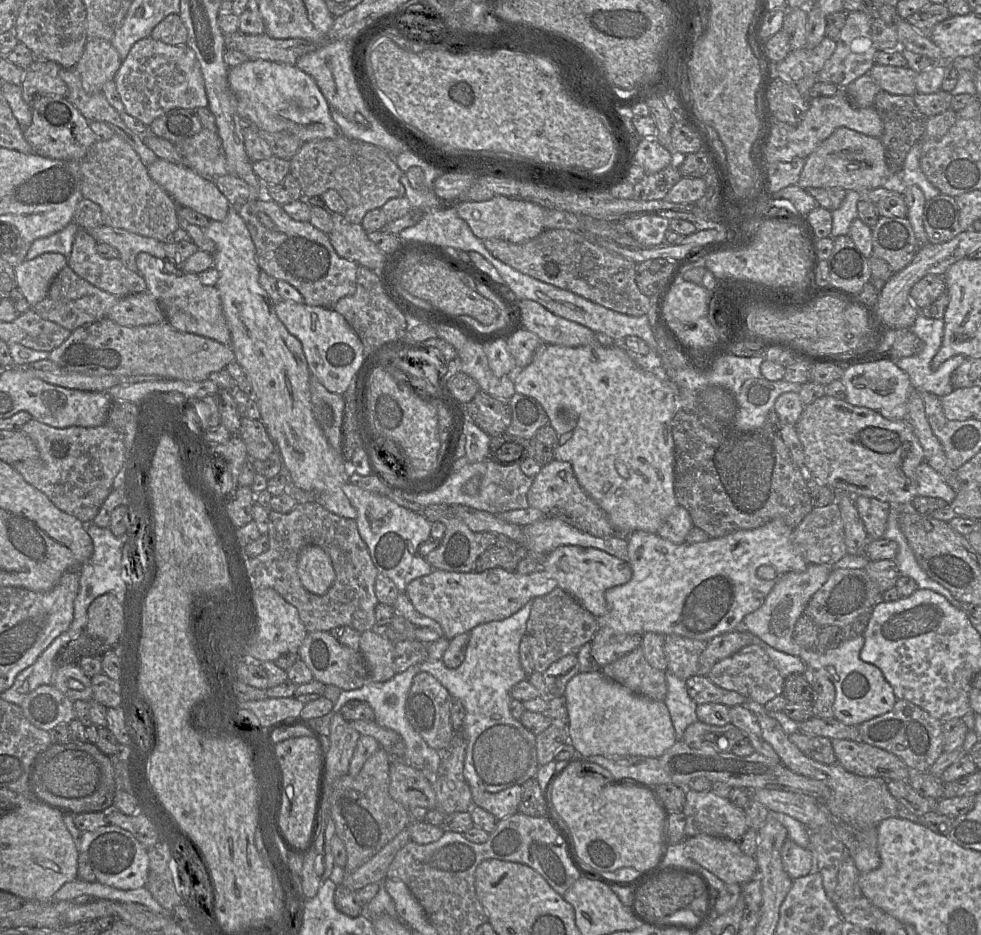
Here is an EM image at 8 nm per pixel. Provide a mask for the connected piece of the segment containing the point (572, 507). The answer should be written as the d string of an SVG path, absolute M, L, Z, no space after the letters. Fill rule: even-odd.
M553 459L542 466L541 471L533 478L527 499L530 507L539 509L546 517L559 518L595 537L612 537L619 534L607 514L581 487L569 462Z

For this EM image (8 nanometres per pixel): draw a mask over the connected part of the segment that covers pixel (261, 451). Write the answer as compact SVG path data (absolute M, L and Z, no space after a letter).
M241 417L239 436L246 444L248 455L258 460L265 461L276 449L261 420Z

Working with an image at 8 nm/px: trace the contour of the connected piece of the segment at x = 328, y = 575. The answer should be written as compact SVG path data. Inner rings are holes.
M307 545L300 551L298 574L303 586L316 595L326 594L335 581L330 556L316 545Z

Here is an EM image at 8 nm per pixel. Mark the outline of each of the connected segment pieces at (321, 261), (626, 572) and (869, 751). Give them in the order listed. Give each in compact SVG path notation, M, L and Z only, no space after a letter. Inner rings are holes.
M264 190L261 198L247 201L242 206L237 207L237 212L250 232L260 270L277 280L284 280L290 283L300 292L307 305L333 308L341 298L353 295L356 292L357 272L360 265L355 261L340 257L327 234L314 227L310 222L292 219L281 205L264 196ZM259 212L266 213L273 220L274 229L269 230L260 222L258 218Z
M576 545L560 546L550 551L543 557L540 568L596 618L607 612L606 590L623 585L632 578L632 568L627 561L603 550Z
M834 739L837 762L848 772L859 776L881 777L886 781L908 782L911 769L897 756L864 742Z

